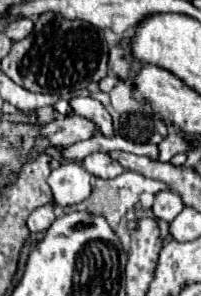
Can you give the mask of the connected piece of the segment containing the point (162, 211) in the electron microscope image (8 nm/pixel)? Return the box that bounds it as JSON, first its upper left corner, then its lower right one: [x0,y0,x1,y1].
[151,190,185,222]

